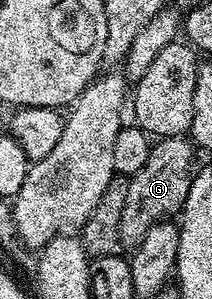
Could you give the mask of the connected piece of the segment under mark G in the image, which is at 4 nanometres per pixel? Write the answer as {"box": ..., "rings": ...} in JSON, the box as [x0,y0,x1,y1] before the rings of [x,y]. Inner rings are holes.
{"box":[122,136,195,246],"rings":[[[167,136],[153,144],[147,166],[129,177],[123,202],[122,245],[135,246],[147,234],[147,230],[151,230],[151,226],[155,226],[160,220],[176,217],[184,208],[195,175],[193,151],[195,145],[192,139],[185,136]]]}

